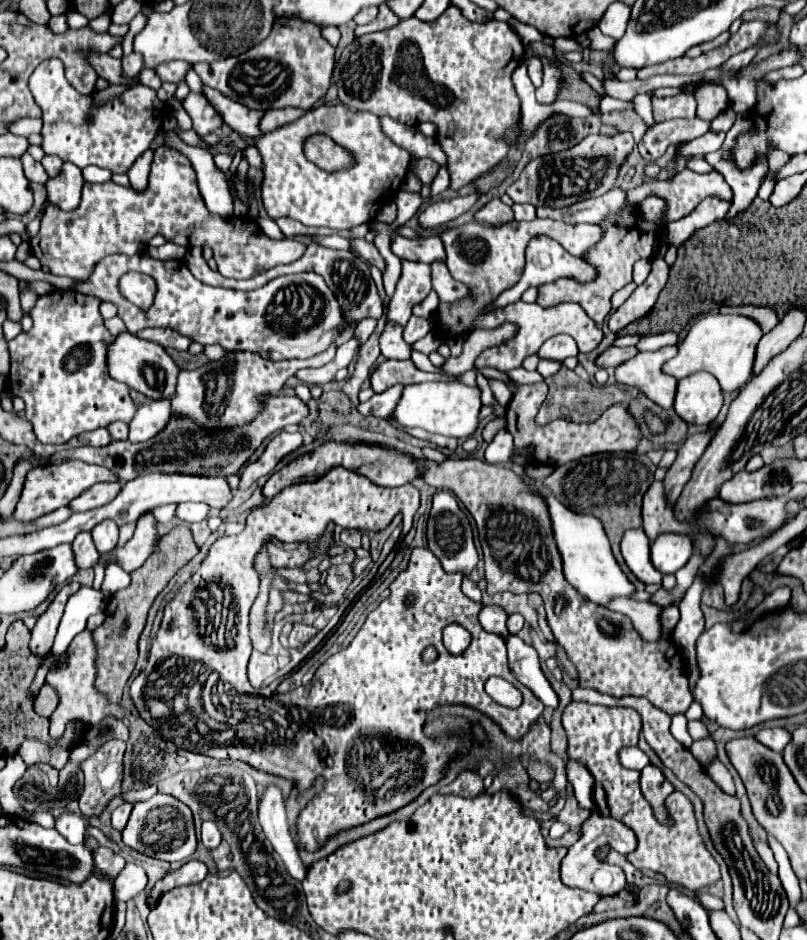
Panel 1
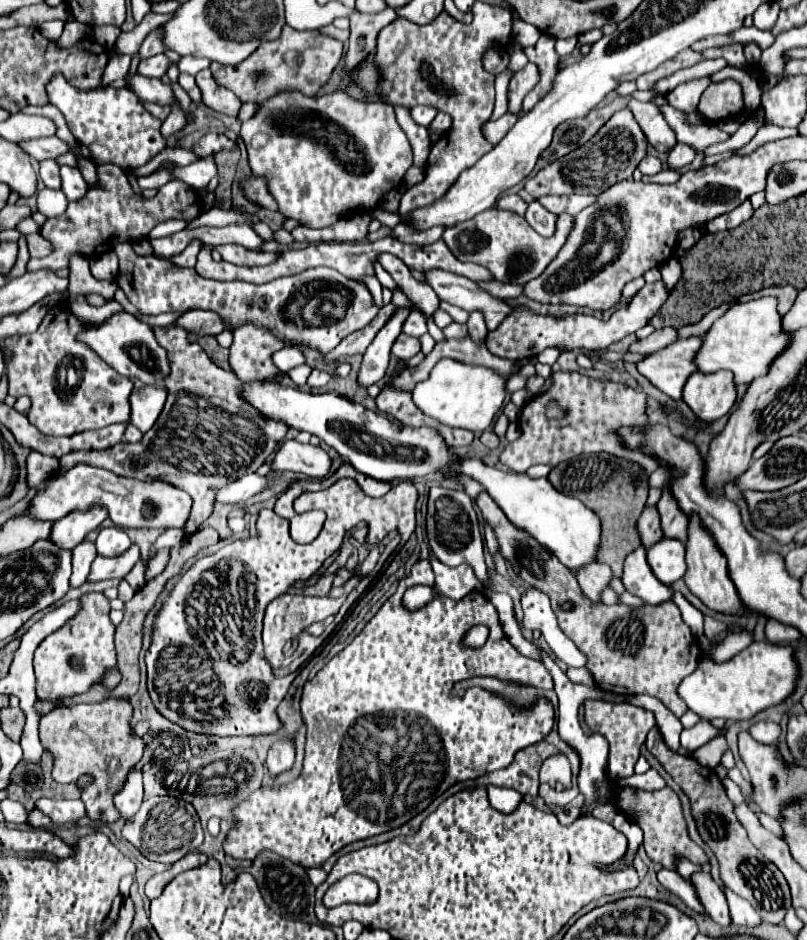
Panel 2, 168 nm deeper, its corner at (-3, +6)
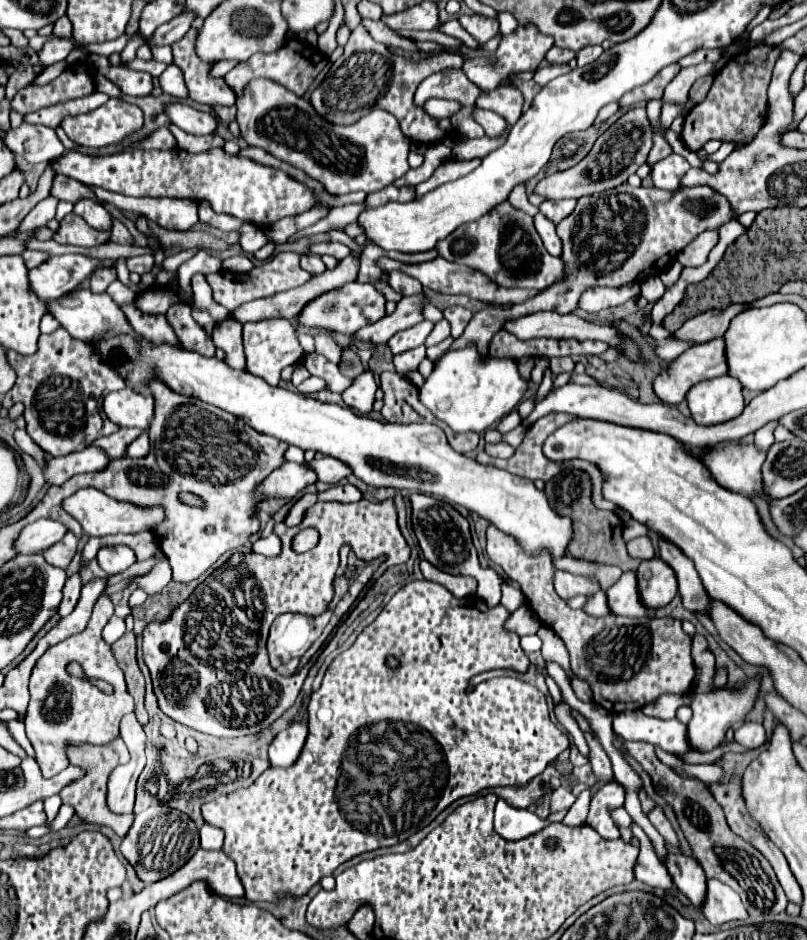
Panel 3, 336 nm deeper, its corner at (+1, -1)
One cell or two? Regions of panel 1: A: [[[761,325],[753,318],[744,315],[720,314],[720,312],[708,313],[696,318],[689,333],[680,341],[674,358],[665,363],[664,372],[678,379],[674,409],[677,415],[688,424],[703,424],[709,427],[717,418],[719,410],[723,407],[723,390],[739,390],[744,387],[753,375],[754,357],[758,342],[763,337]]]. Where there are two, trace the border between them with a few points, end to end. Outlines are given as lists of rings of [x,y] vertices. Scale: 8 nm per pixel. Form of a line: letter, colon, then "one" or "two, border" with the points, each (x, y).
A: two, border (678, 379), (696, 371), (704, 370), (708, 371), (721, 387)

